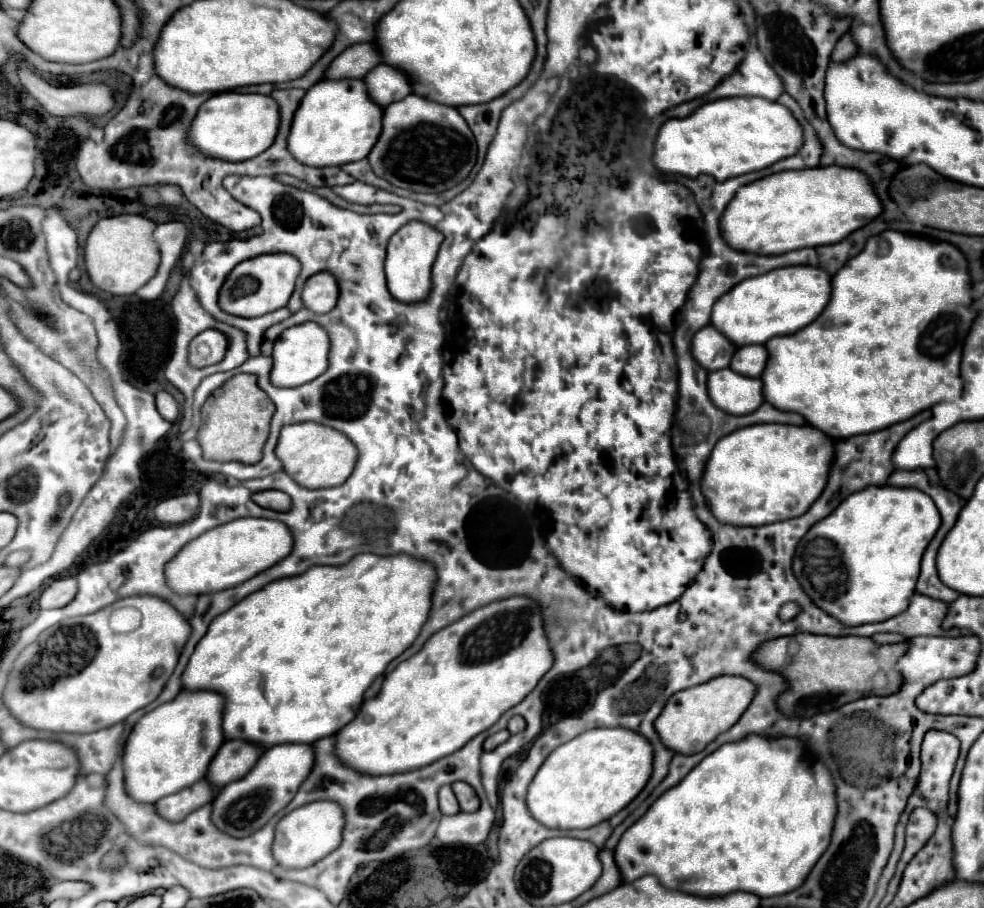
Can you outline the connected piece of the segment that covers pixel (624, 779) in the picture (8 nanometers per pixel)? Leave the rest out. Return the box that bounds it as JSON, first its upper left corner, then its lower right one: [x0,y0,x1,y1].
[527,728,653,828]

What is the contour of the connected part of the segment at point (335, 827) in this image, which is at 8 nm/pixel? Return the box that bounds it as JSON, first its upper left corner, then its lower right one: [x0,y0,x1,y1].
[273,800,345,868]

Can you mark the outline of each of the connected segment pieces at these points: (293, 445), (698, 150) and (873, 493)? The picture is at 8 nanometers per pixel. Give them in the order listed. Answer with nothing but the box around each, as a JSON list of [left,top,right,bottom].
[[277,422,357,488],[653,98,803,180],[793,486,941,626]]

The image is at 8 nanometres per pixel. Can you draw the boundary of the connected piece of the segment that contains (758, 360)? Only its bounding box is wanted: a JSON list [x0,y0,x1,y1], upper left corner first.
[731,346,769,378]

